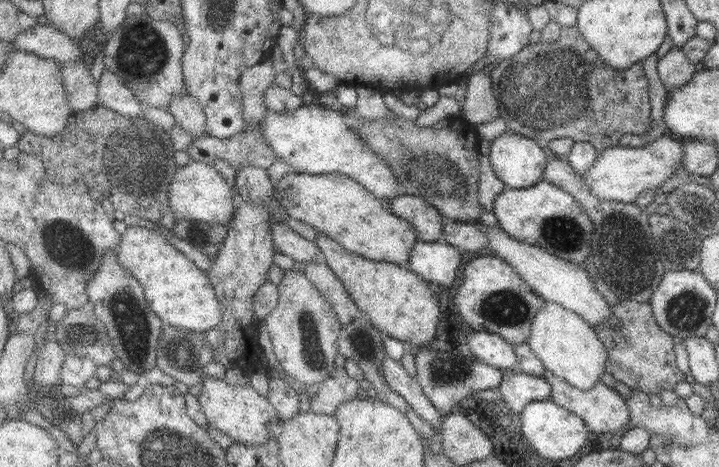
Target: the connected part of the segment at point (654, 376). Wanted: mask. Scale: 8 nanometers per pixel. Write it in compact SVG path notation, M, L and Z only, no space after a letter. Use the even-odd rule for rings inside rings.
M624 299L610 308L613 310L609 319L594 326L608 351L605 371L616 381L648 395L660 395L662 390L673 390L679 382L685 381L686 375L680 372L676 364L674 351L677 346L672 340L673 336L658 326L650 303Z

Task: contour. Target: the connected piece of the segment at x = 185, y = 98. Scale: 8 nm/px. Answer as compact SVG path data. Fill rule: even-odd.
M189 92L178 95L172 99L170 111L174 114L176 122L190 131L195 140L207 134L208 117L202 103Z

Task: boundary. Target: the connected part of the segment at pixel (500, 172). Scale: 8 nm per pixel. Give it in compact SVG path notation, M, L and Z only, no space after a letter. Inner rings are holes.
M508 130L491 137L489 154L497 177L510 188L530 188L543 180L549 153L534 139Z

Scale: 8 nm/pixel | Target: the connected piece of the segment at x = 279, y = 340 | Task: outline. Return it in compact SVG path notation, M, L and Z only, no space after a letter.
M304 270L286 271L277 287L280 295L278 303L265 317L264 323L268 326L279 362L287 375L306 386L318 382L322 384L337 372L336 358L338 352L341 352L343 322L334 305L326 299Z

